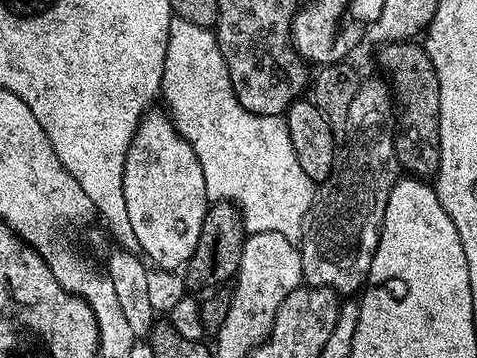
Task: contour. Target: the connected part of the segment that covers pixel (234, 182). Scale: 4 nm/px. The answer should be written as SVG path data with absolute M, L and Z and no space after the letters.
M176 16L171 20L160 97L169 105L167 114L174 128L189 141L203 168L210 200L236 206L249 234L279 232L284 238L300 239L315 201L315 184L299 166L286 119L276 114L252 114L239 104L227 76L223 52L219 52L216 33L210 27L191 24L191 20Z

